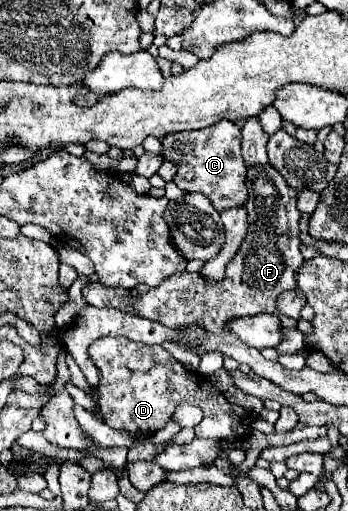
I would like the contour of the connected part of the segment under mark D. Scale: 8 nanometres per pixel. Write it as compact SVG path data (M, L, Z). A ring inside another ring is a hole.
M107 336L95 340L89 346L89 356L101 370L101 382L97 386L97 392L105 424L115 430L129 432L135 440L151 438L171 420L175 408L183 402L199 406L205 414L203 422L195 428L197 438L235 442L253 432L253 414L249 410L227 402L211 380L193 370L187 370L161 346L143 346L123 336Z

